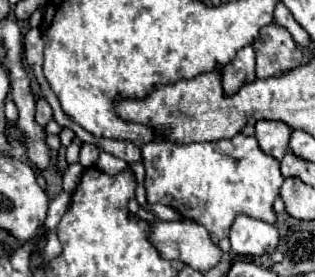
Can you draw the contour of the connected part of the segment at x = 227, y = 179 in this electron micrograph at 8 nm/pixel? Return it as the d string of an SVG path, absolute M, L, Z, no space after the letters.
M239 133L233 139L219 139L211 143L189 143L189 145L165 143L163 139L163 141L153 141L143 145L141 151L143 151L145 169L147 169L147 177L145 177L147 201L169 205L177 209L183 215L183 219L205 225L213 241L227 237L233 219L241 213L259 221L275 223L273 203L279 197L279 189L285 177L281 175L281 169L279 169L281 163L271 155L265 155L255 137L245 137L243 133Z

